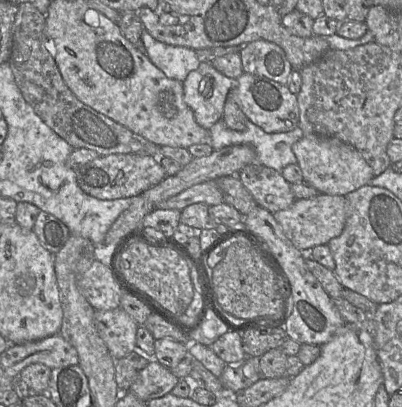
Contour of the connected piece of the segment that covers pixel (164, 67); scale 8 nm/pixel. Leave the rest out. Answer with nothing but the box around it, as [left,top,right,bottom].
[140,28,200,82]

